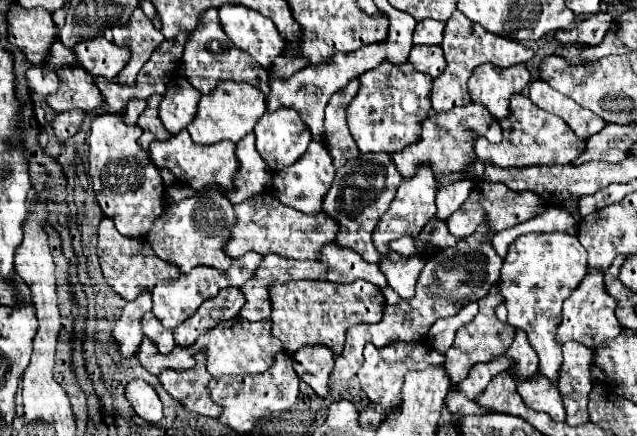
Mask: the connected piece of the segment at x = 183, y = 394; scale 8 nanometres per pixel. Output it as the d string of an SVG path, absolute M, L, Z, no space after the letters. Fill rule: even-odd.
M196 360L196 366L188 370L163 370L159 374L159 380L173 398L185 404L187 410L211 418L221 416L221 406L209 398L207 384L212 376L205 369L205 360ZM203 404L207 406L205 412L201 408Z

